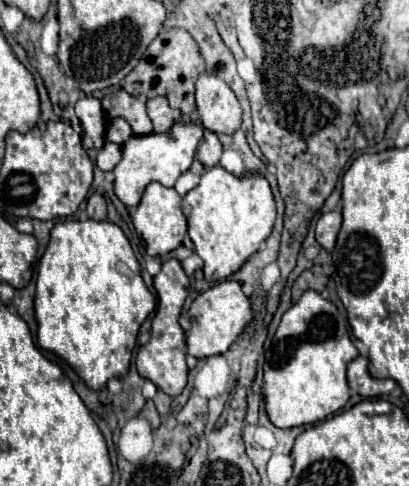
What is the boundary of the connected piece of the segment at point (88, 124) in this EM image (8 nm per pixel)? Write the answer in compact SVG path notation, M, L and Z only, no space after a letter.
M86 96L76 102L76 116L82 122L82 128L94 140L94 148L100 150L104 144L104 134L108 126L108 116L102 108L102 100L94 96Z

